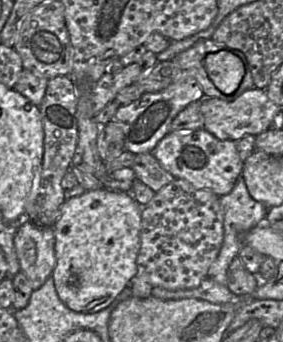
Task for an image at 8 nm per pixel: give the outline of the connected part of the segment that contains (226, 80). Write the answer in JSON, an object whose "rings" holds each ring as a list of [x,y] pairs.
{"rings":[[[228,49],[208,54],[205,68],[214,85],[226,95],[236,91],[245,74],[241,58]]]}

